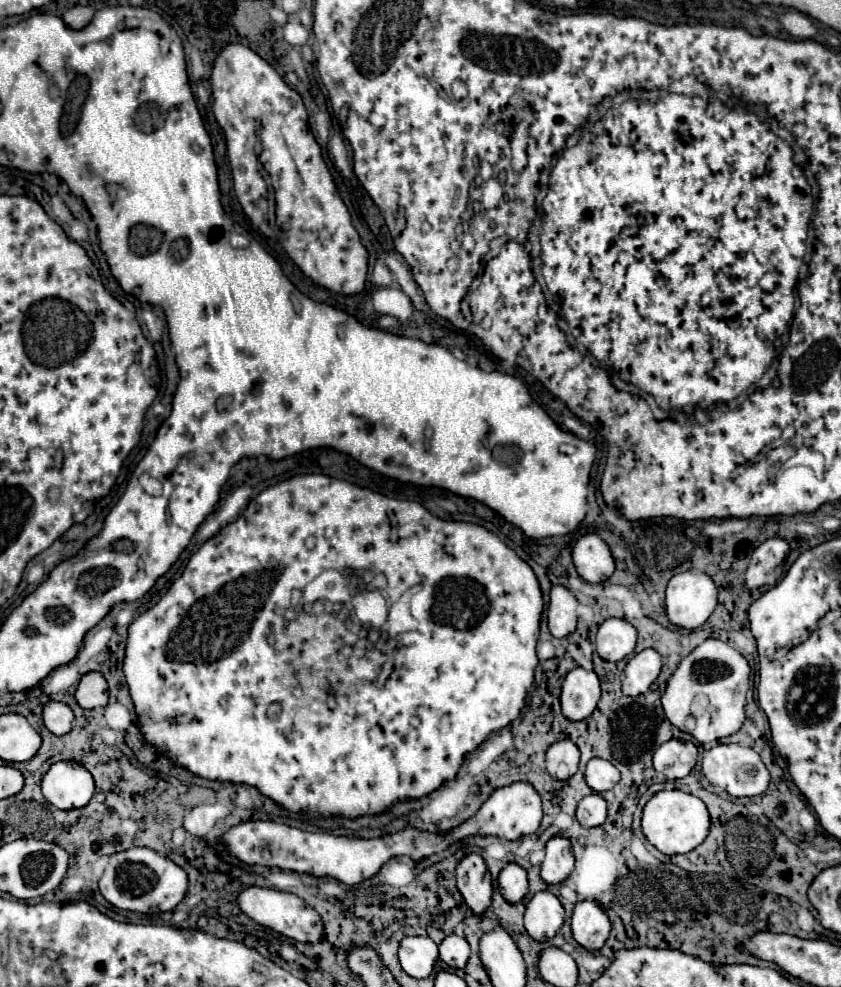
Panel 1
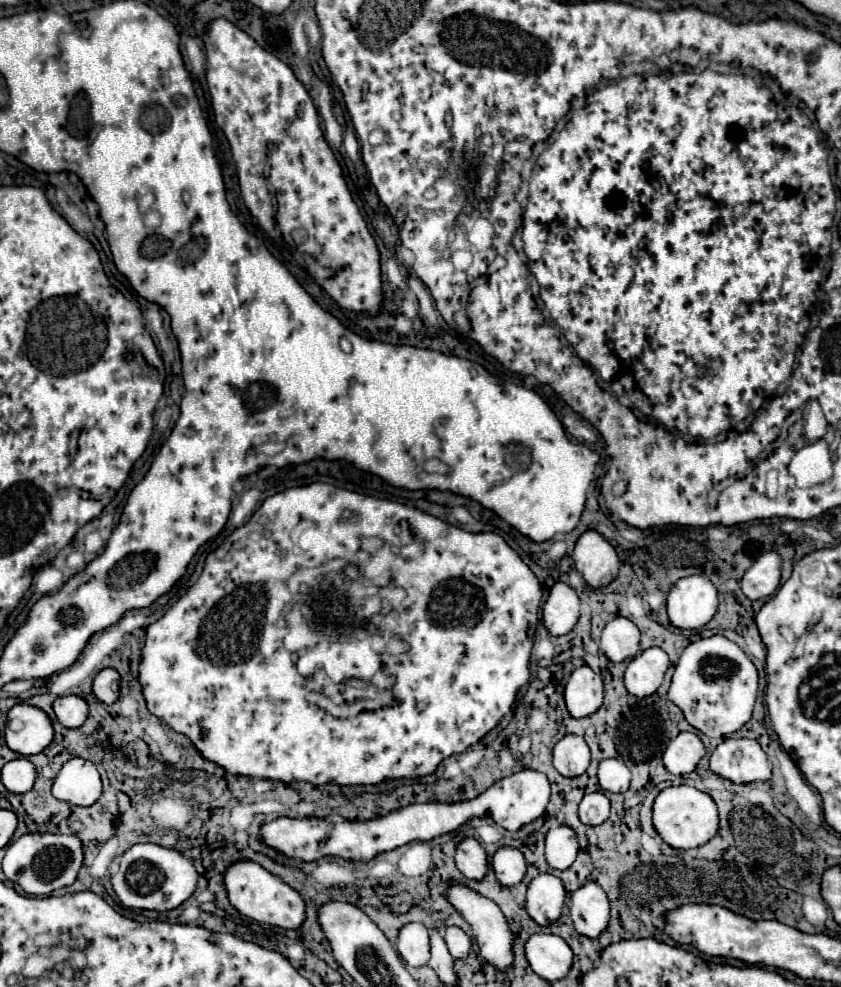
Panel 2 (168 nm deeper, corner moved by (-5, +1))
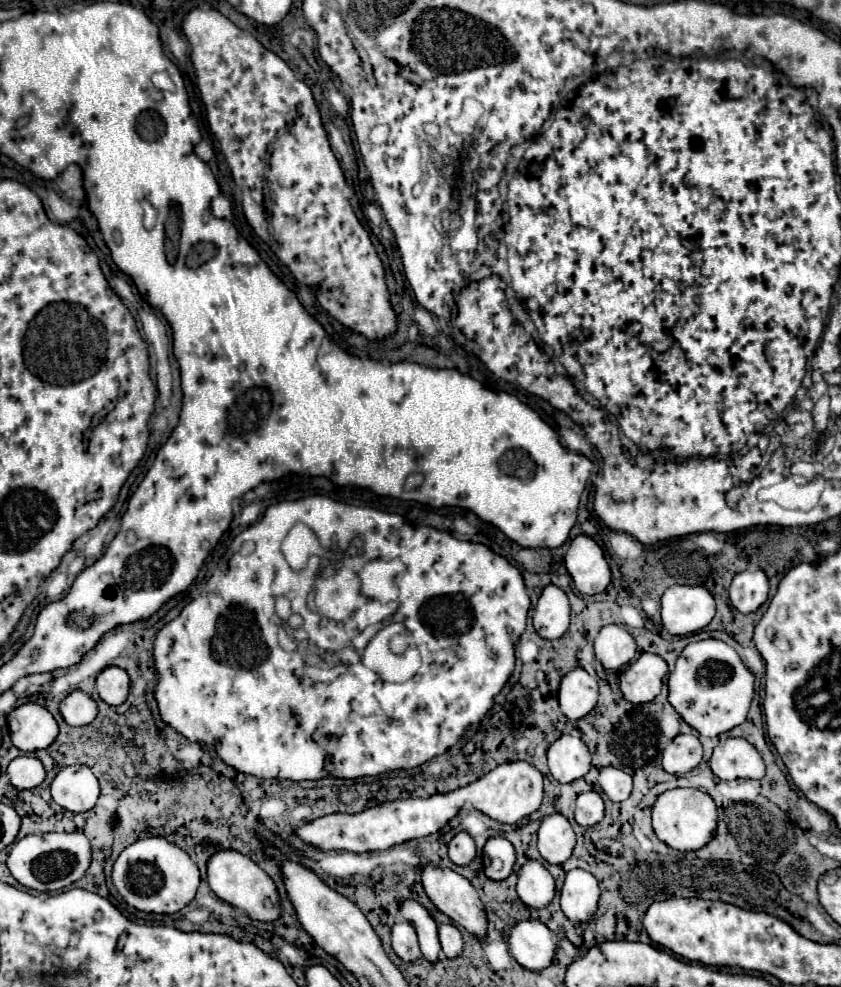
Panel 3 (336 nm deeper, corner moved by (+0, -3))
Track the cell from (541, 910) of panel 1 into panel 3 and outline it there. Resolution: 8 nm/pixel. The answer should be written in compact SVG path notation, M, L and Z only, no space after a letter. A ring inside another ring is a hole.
M528 859L518 871L516 891L524 905L530 909L542 909L554 897L554 877L540 861Z

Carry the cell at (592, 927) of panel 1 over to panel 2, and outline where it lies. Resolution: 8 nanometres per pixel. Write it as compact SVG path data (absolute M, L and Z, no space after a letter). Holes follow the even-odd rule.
M595 881L583 885L571 895L571 919L575 931L597 939L609 925L609 899Z

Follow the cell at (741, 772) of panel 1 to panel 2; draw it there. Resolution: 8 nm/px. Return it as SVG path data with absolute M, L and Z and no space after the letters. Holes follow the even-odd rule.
M725 739L711 753L709 767L713 773L737 785L771 779L771 763L753 739Z

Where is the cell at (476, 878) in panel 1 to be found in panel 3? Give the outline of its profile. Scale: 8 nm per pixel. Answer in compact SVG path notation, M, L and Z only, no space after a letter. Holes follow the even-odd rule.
M464 831L456 833L456 835L452 837L452 841L448 843L448 855L450 855L450 859L452 859L454 863L458 863L458 865L470 863L470 861L476 857L474 839L472 839L468 833L464 833Z

